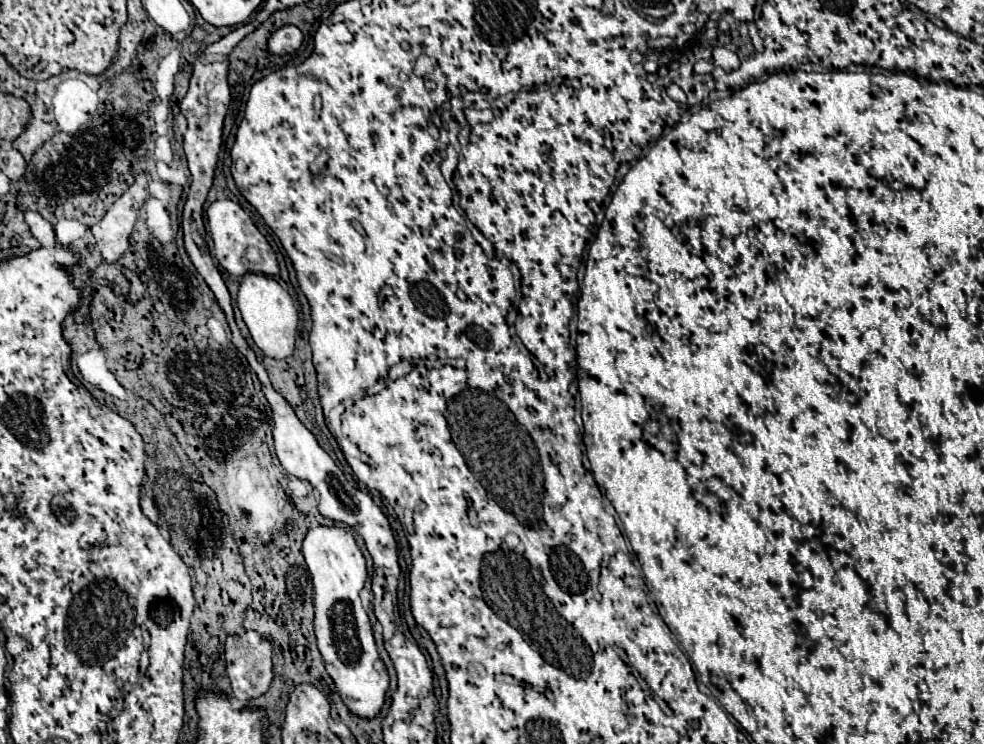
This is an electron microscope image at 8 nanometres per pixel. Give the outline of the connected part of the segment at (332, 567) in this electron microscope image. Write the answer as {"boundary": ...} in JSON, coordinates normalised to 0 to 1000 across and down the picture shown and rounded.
{"boundary":[[[323,704],[315,710],[309,723],[307,742],[319,782],[319,852],[331,903],[339,914],[348,944],[360,962],[372,968],[382,965],[390,949],[396,909],[386,887],[374,825],[366,809],[366,793],[374,774],[372,753],[362,734],[360,720],[341,707]]]}

